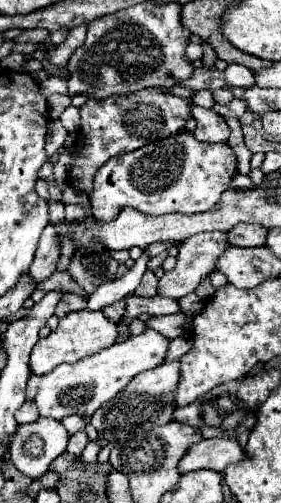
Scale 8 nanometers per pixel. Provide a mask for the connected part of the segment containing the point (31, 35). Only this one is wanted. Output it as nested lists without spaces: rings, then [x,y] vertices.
[[[38,28],[38,30],[24,30],[16,38],[16,42],[44,43],[48,40],[49,35],[50,32],[48,30],[42,30],[42,28]]]

